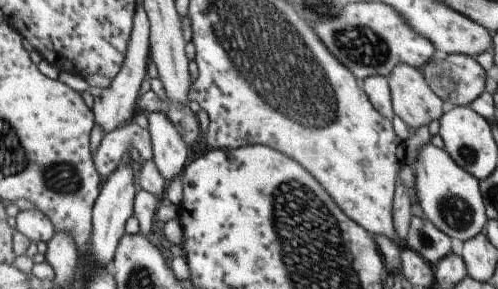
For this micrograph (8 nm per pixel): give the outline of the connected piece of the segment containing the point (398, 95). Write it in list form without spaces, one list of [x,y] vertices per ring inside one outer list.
[[[400,63],[393,66],[386,79],[393,113],[406,126],[416,130],[440,118],[442,101],[430,90],[419,69]]]

